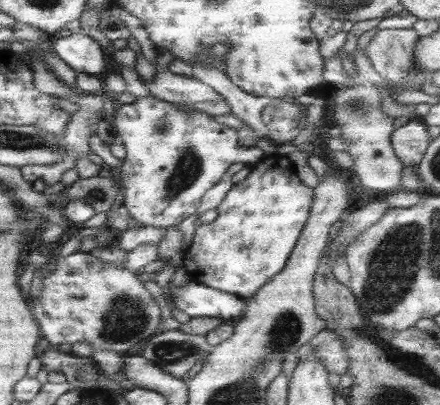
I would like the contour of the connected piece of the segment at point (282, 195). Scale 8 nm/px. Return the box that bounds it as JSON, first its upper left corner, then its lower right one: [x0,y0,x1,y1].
[183,152,313,300]

